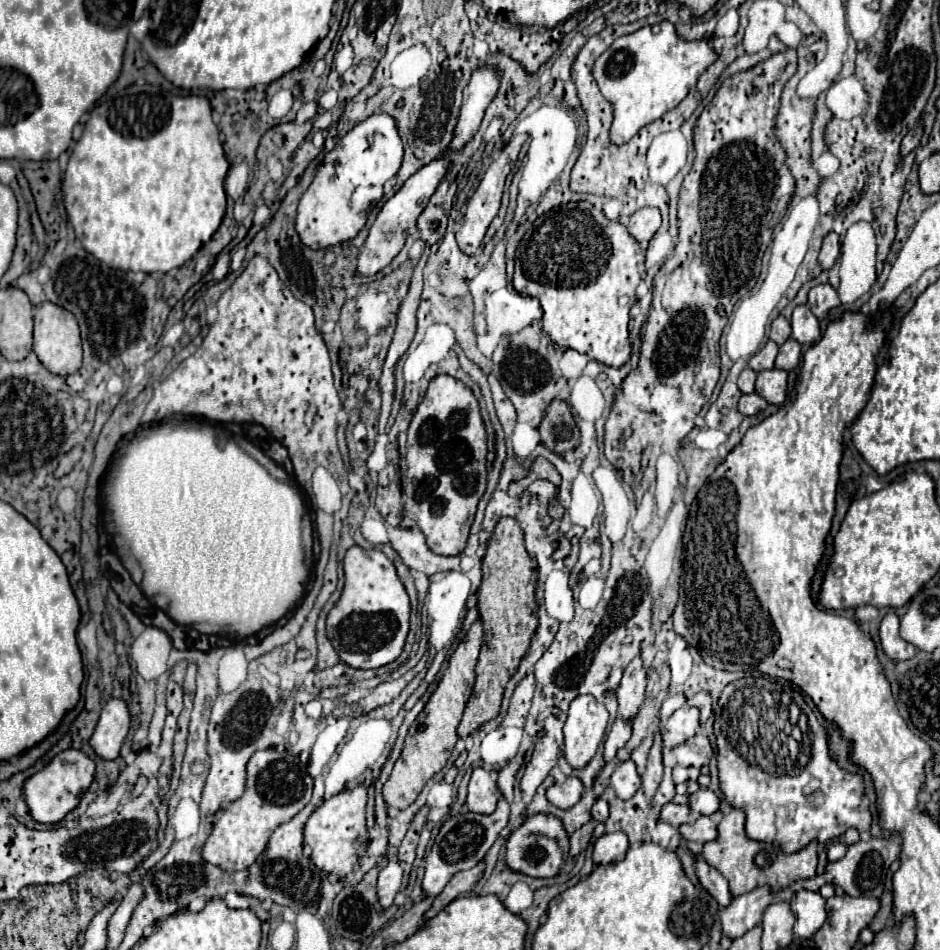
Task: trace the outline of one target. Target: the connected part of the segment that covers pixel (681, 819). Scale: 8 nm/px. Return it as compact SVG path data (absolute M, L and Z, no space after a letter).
M666 803L660 811L660 819L680 827L684 823L694 823L696 821L696 813L692 813L692 809L688 805L678 805L678 803Z

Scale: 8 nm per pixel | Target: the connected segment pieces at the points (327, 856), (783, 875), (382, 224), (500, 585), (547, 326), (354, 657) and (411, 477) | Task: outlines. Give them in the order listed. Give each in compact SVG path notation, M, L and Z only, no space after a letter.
M360 785L354 791L342 791L330 799L326 799L316 811L308 817L304 825L304 843L312 849L312 863L326 873L334 873L344 879L358 865L360 857L368 847L368 827L366 827L366 803L368 793Z
M732 809L728 815L724 815L724 819L718 825L718 839L714 839L712 843L704 843L702 849L702 857L708 861L708 865L718 869L730 881L730 891L734 897L744 895L762 885L782 889L796 879L816 875L818 841L812 841L810 845L796 853L784 853L778 843L762 843L750 839L744 831L744 821L746 813L742 809Z
M448 157L432 161L430 167L422 167L418 173L414 173L402 185L402 189L392 199L388 199L384 203L384 207L380 209L376 221L372 223L370 233L368 233L368 237L360 249L360 255L358 255L358 273L360 275L376 275L386 265L390 265L390 261L400 253L406 237L416 229L418 215L422 213L424 205L428 203L428 199L436 191L436 185L440 183L440 179L446 175L446 167L448 167Z
M502 517L498 521L488 543L488 551L482 559L482 573L484 577L476 597L480 619L484 623L484 645L476 665L476 685L458 725L458 735L462 739L500 715L506 683L516 673L522 657L528 653L530 641L538 627L538 603L534 599L538 577L524 547L524 531L514 517Z
M580 203L574 207L564 205L540 217L540 223L524 253L526 259L524 255L516 257L514 287L522 293L534 297L538 295L544 311L542 329L550 335L550 339L558 347L584 353L608 367L618 369L626 365L632 355L632 343L628 337L630 307L636 303L636 287L644 277L646 259L646 251L628 233L628 229L618 221L608 221L604 213L594 209L590 203Z
M354 545L346 551L344 557L344 579L346 581L340 601L328 613L328 621L326 621L326 631L332 647L336 649L338 657L354 669L378 669L392 663L394 659L400 657L410 629L410 597L396 573L394 563L382 551L376 549L366 551Z
M450 375L434 377L408 427L408 443L404 455L408 467L408 485L404 487L404 509L406 515L414 519L420 531L426 535L428 547L438 555L460 555L466 547L474 519L472 511L486 491L486 453L486 429L472 391L462 381Z

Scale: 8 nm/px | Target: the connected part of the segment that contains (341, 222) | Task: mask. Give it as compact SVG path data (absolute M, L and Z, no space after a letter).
M372 115L348 131L336 147L326 153L324 165L318 167L312 185L300 199L296 215L300 241L304 245L320 243L320 249L326 249L354 239L366 225L370 203L382 199L384 183L400 171L402 153L402 139L390 115Z

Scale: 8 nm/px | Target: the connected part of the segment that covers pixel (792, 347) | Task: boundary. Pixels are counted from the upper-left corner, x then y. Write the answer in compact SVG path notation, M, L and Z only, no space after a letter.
M788 339L780 347L780 353L776 357L776 369L792 371L798 367L798 363L800 363L800 343L796 343L794 339Z

